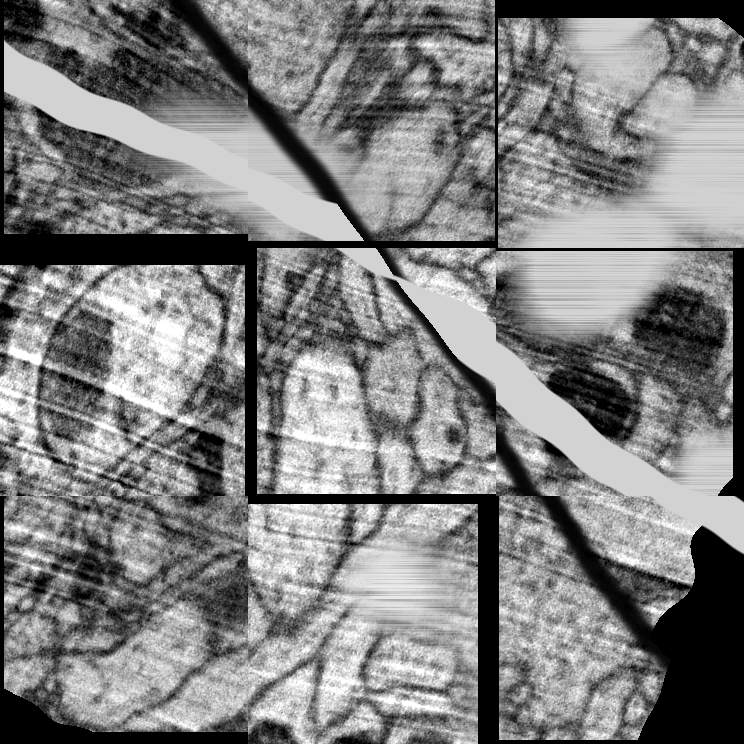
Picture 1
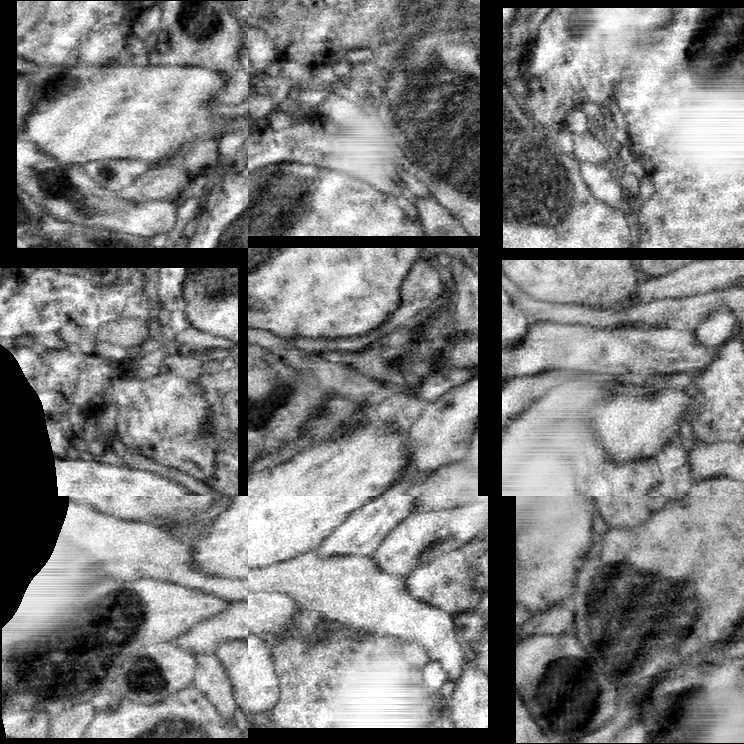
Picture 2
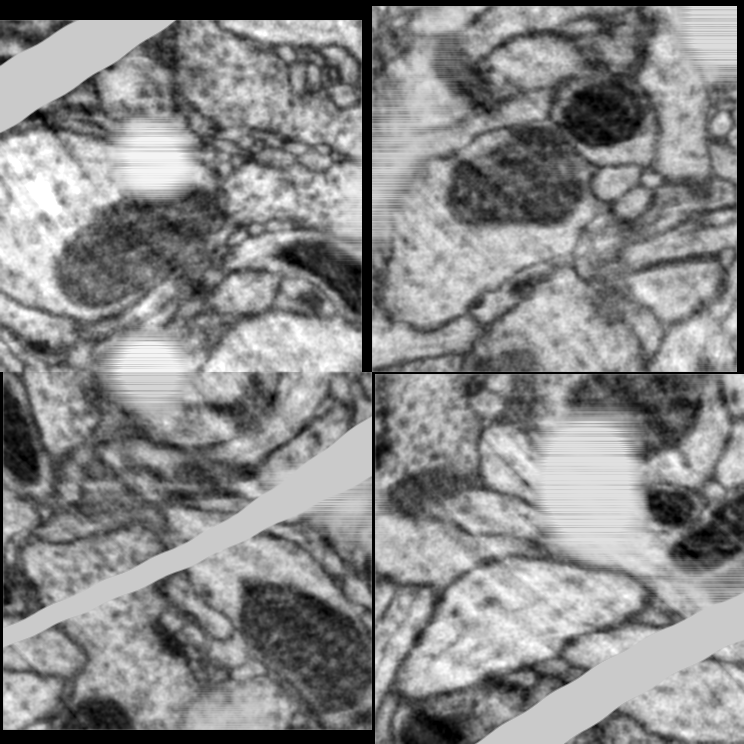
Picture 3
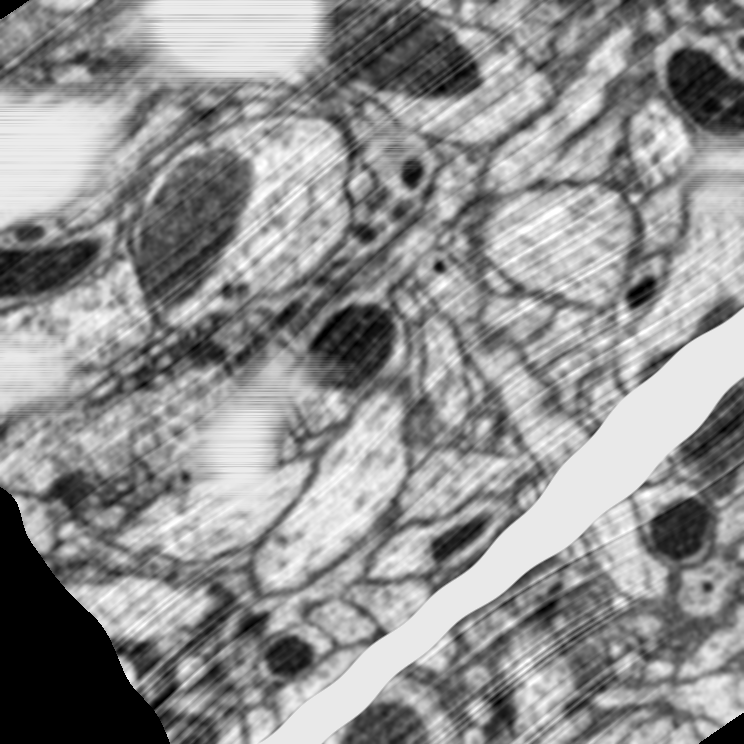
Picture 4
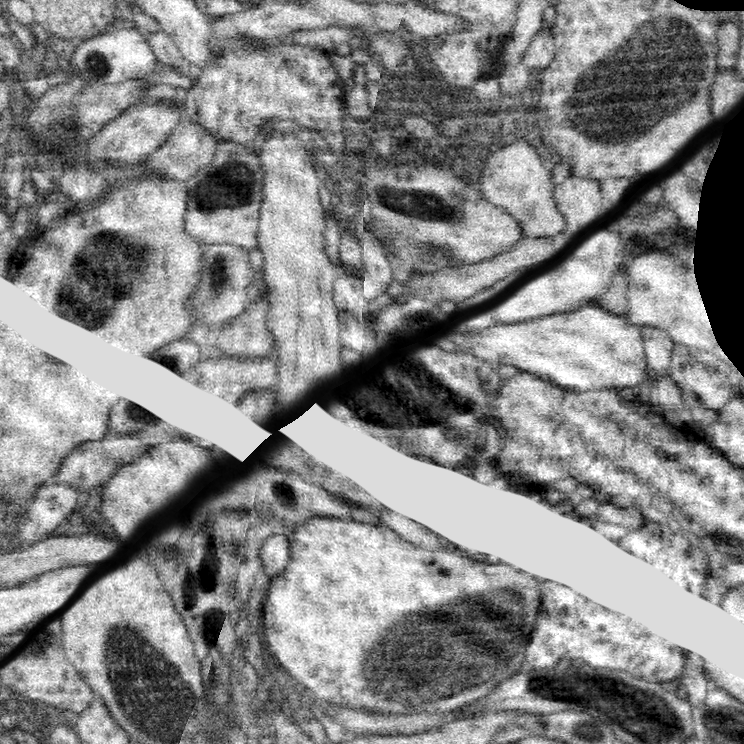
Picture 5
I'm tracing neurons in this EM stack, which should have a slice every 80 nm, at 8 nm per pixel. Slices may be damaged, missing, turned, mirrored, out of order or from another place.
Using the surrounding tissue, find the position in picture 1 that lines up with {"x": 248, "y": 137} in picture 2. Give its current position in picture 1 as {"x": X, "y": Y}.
{"x": 17, "y": 331}

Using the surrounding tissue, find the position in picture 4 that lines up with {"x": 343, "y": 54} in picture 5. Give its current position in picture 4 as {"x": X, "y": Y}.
{"x": 637, "y": 676}

